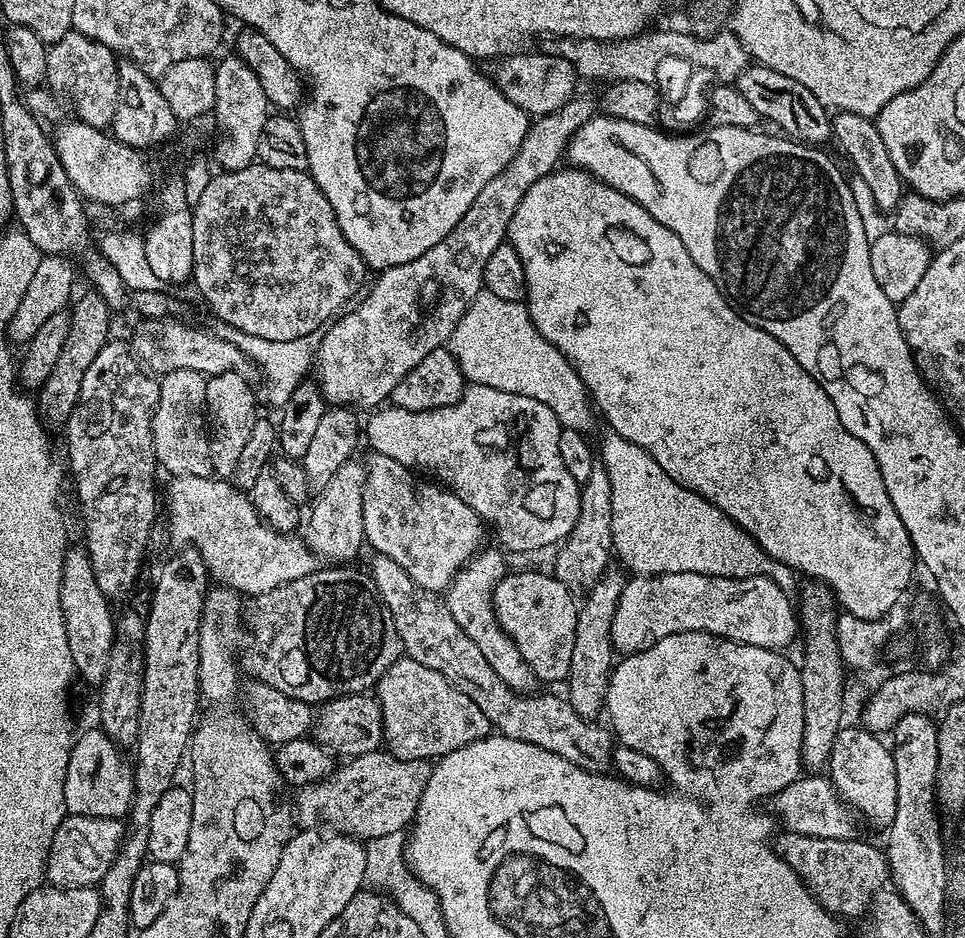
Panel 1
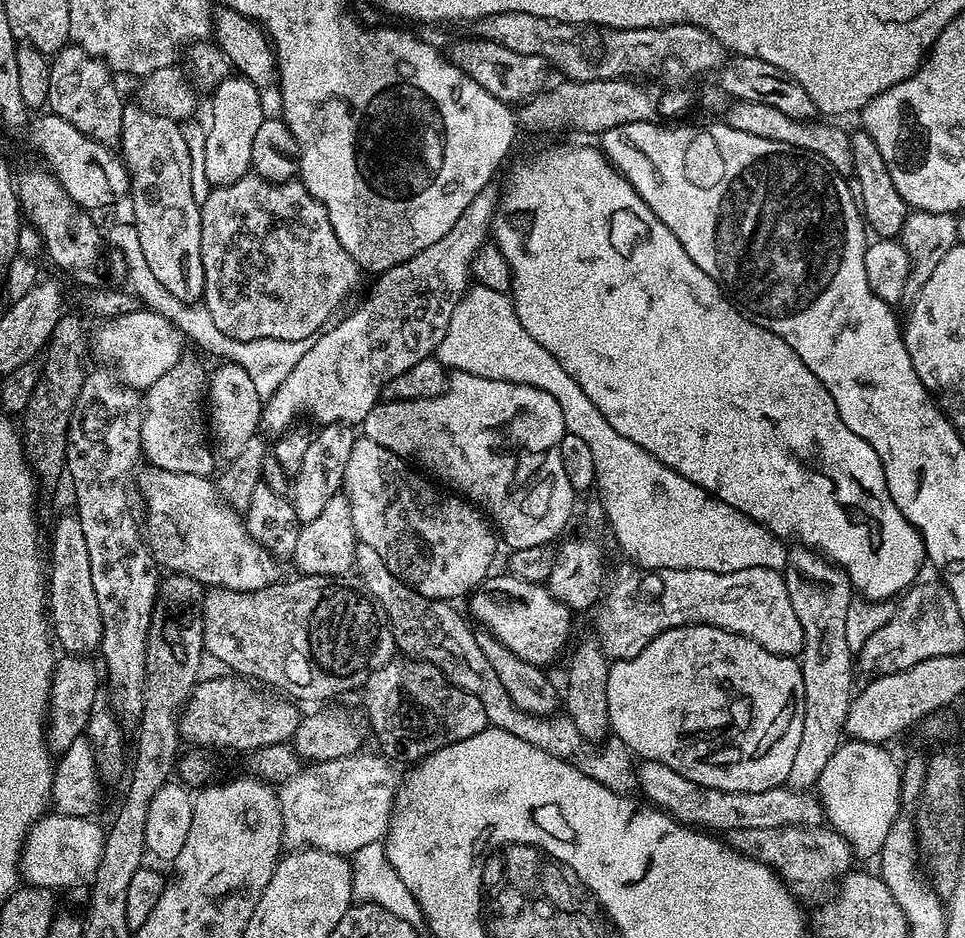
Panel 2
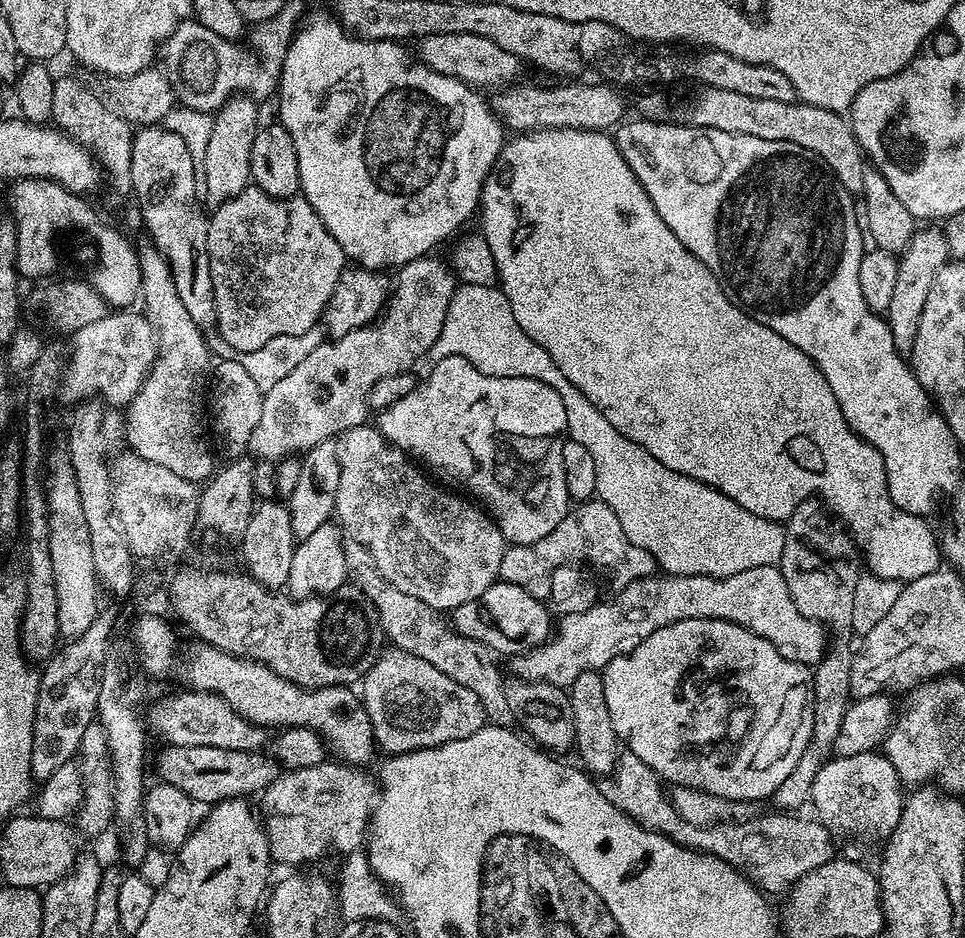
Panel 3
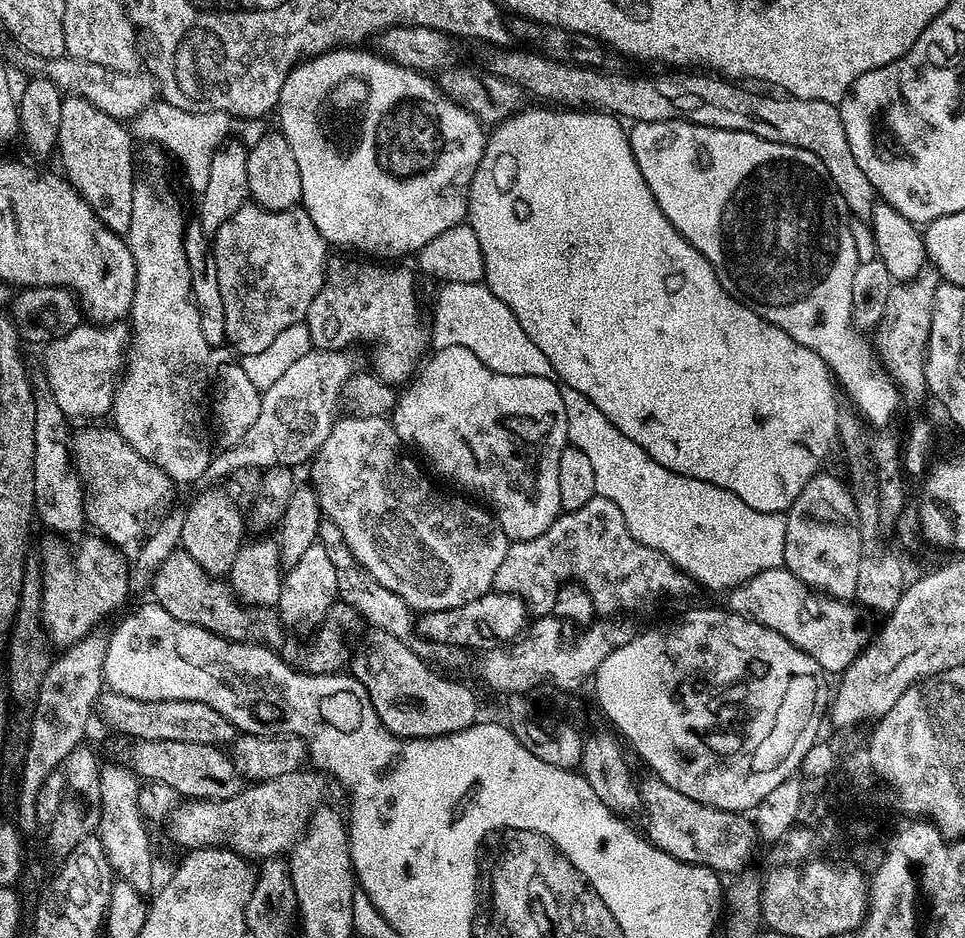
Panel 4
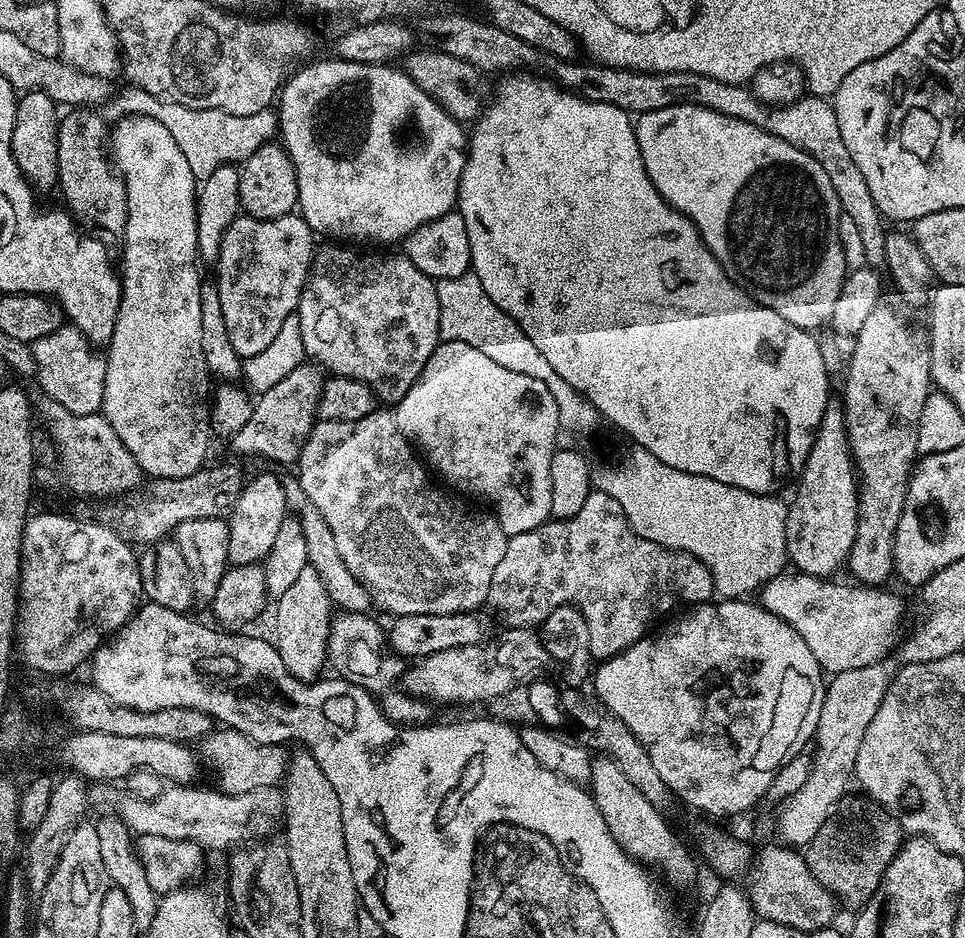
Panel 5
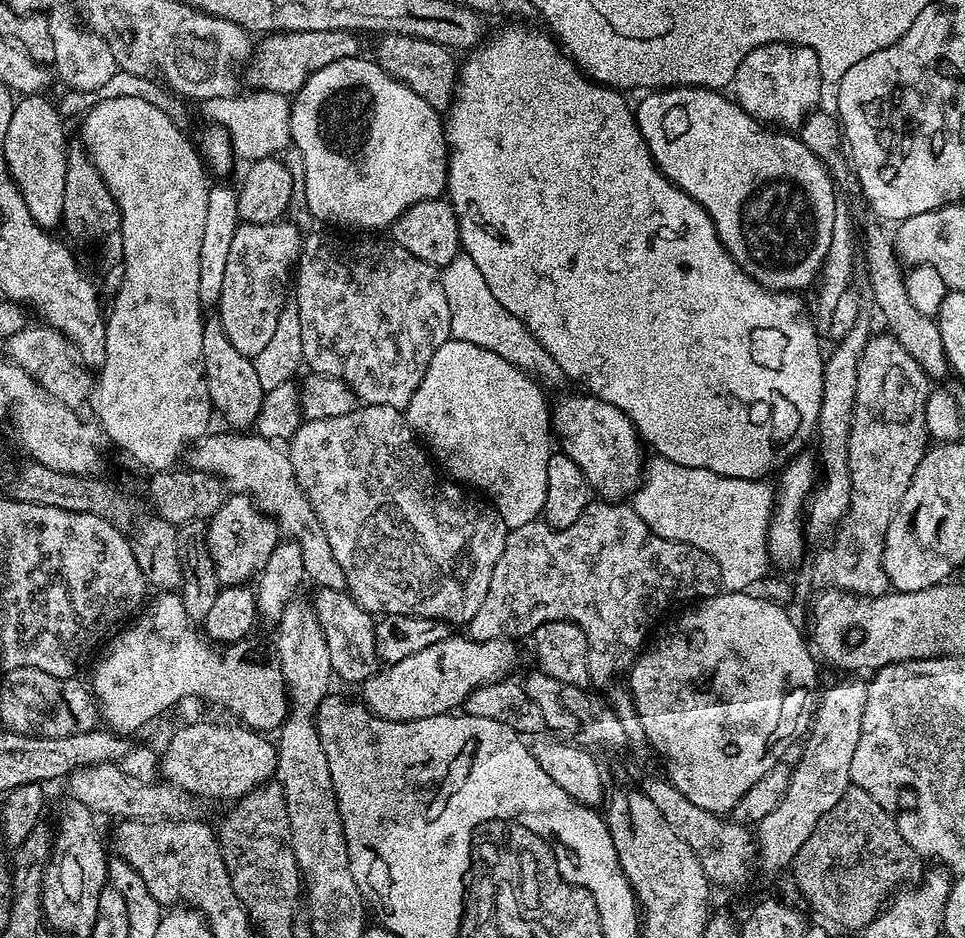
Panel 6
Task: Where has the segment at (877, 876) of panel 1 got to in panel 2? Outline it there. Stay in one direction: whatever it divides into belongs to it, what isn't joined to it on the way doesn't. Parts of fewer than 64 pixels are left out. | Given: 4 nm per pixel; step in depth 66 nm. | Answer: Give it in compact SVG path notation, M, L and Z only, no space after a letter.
M774 826L762 830L735 830L731 833L730 843L740 855L760 860L770 866L804 902L811 896L827 897L828 887L832 883L835 885L854 868L851 846L846 842L846 838L842 838L828 826Z

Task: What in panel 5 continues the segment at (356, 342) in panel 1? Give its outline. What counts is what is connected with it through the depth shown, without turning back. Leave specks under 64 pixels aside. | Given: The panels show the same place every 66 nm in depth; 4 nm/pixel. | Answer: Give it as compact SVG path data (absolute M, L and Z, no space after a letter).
M305 362L290 370L278 386L270 386L270 390L259 393L252 406L250 422L230 438L233 450L240 456L261 456L276 464L295 465L313 424L317 423L320 392L325 379L325 373L315 363Z

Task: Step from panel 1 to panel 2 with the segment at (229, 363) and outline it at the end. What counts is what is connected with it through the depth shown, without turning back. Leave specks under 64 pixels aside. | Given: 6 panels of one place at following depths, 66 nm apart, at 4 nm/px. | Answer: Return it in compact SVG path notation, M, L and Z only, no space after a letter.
M149 310L109 319L101 323L95 332L100 336L100 350L94 354L95 359L115 372L121 382L137 390L154 386L154 382L158 382L166 370L175 368L185 355L186 339L183 333L162 314Z

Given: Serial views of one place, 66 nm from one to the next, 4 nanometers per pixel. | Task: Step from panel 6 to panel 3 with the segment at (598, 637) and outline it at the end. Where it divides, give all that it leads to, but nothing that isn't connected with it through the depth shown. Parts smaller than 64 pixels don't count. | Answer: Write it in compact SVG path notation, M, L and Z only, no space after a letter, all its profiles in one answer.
M593 498L577 503L564 515L562 522L558 522L558 526L554 526L554 530L546 534L546 538L533 544L513 544L505 547L499 579L505 584L522 586L535 596L547 598L553 570L559 564L565 563L566 558L576 557L572 555L585 556L593 569L617 568L624 572L625 581L653 575L658 568L654 557L628 541L618 522L618 514L614 514L614 510L610 510L610 506L603 504L599 498Z

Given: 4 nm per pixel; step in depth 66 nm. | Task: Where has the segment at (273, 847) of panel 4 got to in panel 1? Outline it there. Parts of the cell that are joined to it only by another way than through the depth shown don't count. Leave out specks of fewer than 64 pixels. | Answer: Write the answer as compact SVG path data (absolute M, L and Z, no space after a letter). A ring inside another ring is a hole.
M387 750L353 756L317 784L308 784L294 796L294 816L304 828L331 826L361 842L386 834L404 832L416 819L418 802L432 764L427 760L399 760ZM297 795L297 796L296 796Z

